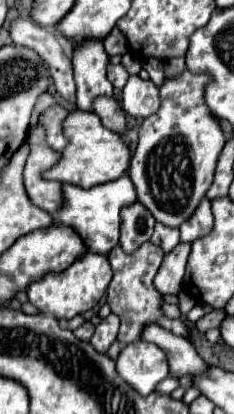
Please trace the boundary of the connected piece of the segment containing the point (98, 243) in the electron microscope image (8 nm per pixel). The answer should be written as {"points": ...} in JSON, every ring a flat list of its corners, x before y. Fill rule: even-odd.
{"points":[[122,176,114,182,106,182,106,184,98,184,94,188,78,188,78,186,70,186,64,184,64,198,66,204,64,208,58,212,58,216,54,218,54,222,62,222,66,226,72,226,84,240,84,244,98,254,108,254,120,238,120,228,122,228,122,208,132,206,136,202,136,190,134,184,130,182,128,176]]}

